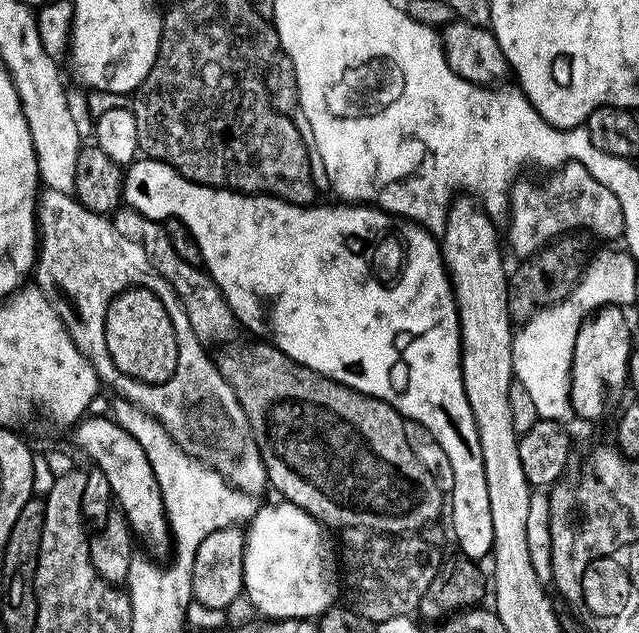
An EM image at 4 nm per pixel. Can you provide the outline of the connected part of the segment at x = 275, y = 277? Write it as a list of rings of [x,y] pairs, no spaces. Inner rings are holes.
[[[139,158],[126,165],[122,203],[133,211],[140,212],[145,218],[160,222],[170,219],[190,221],[191,200],[200,200],[203,204],[209,204],[210,229],[199,239],[203,255],[202,267],[214,278],[215,285],[227,299],[236,321],[240,325],[247,324],[249,331],[259,335],[256,337],[274,344],[298,364],[303,364],[314,372],[320,372],[322,376],[328,376],[329,379],[349,386],[353,390],[364,392],[367,396],[384,400],[386,404],[394,406],[400,416],[407,420],[416,420],[421,426],[425,426],[425,430],[429,430],[429,434],[437,438],[441,450],[449,454],[449,463],[453,465],[455,481],[453,490],[449,494],[449,516],[451,512],[451,528],[455,531],[456,542],[459,543],[458,551],[467,559],[476,562],[482,561],[482,556],[490,557],[493,546],[493,514],[489,510],[489,485],[485,482],[485,462],[481,458],[479,431],[463,385],[463,343],[459,333],[459,311],[455,305],[455,291],[451,288],[451,277],[447,275],[447,265],[443,263],[440,241],[415,221],[404,220],[402,216],[396,216],[383,211],[378,206],[368,206],[362,202],[334,202],[335,204],[323,204],[320,208],[289,204],[278,196],[270,194],[244,194],[232,192],[230,188],[208,188],[205,184],[194,184],[192,180],[173,170],[173,166],[160,160]]]

